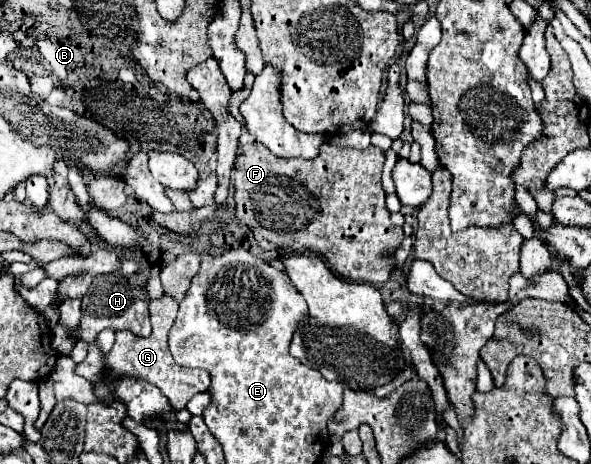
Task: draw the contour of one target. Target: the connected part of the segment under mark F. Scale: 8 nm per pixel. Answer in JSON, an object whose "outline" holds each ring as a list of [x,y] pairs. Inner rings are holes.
{"outline":[[[329,143],[321,145],[315,159],[281,159],[261,145],[245,145],[235,161],[235,213],[253,231],[261,249],[289,251],[321,257],[339,277],[357,283],[385,283],[391,275],[389,265],[381,261],[383,251],[393,251],[405,239],[403,227],[395,227],[385,207],[381,171],[385,153],[377,147],[341,149]]]}

